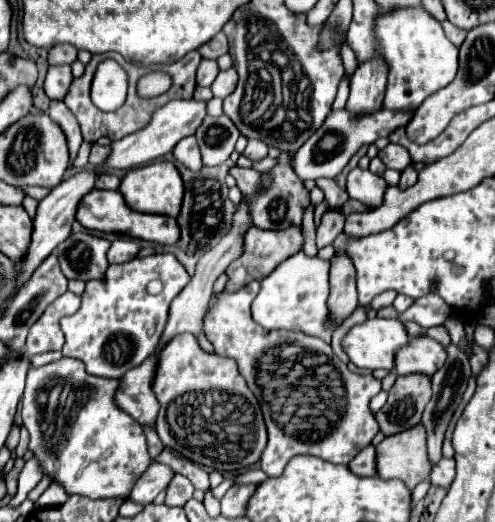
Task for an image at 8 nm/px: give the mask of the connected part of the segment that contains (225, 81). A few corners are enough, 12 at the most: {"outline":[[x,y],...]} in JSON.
{"outline":[[233,68],[219,72],[211,84],[217,98],[225,98],[237,84],[237,72]]}

